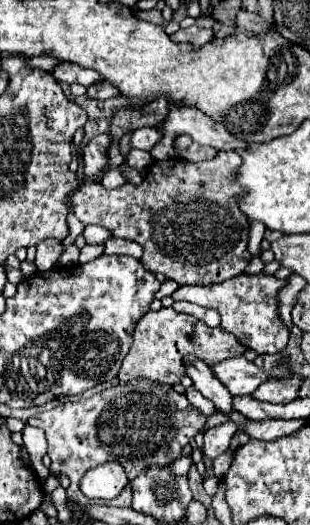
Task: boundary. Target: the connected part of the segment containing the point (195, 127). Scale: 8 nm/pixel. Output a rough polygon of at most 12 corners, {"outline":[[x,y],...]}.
{"outline":[[169,108],[157,124],[161,144],[155,160],[173,156],[173,142],[189,134],[193,142],[217,150],[237,150],[247,142],[195,108]]}

